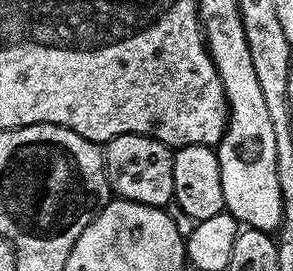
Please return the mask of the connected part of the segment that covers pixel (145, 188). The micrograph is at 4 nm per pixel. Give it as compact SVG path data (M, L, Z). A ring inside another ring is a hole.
M122 134L103 145L104 169L108 171L108 187L119 199L133 200L146 206L164 208L173 201L173 149L152 136Z

